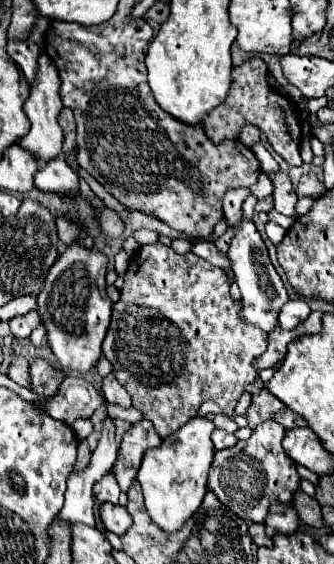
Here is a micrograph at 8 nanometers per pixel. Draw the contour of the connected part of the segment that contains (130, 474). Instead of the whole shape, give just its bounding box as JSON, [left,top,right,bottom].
[113,420,161,492]

